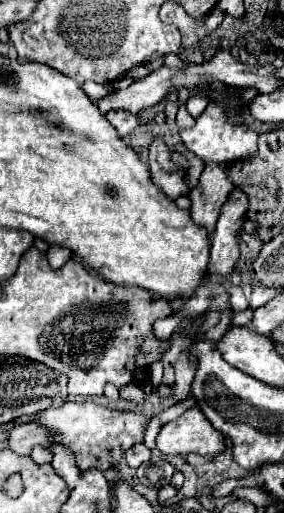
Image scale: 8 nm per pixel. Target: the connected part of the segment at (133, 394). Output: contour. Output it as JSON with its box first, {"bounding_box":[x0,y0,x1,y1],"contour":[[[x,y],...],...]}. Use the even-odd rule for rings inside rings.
{"bounding_box":[120,383,144,405],"contour":[[[128,383],[128,385],[124,385],[124,387],[120,389],[120,395],[122,395],[124,399],[136,403],[136,405],[142,405],[142,403],[144,403],[144,393],[142,393],[140,385],[136,385],[136,383]]]}

